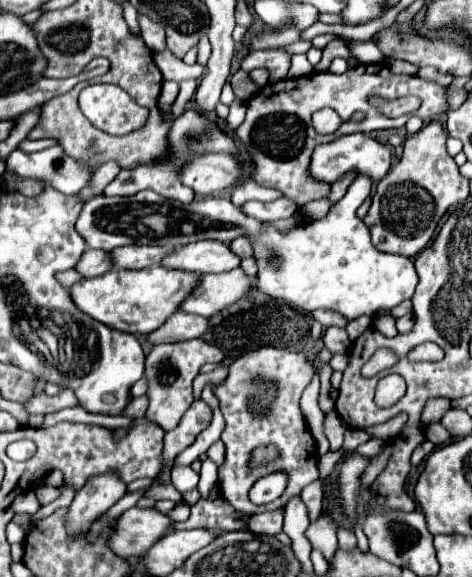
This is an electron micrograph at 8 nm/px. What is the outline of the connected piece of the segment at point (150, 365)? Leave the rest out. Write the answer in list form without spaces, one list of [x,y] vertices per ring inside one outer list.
[[[189,339],[179,343],[167,343],[167,345],[155,345],[151,353],[145,359],[145,377],[149,381],[149,409],[147,417],[159,425],[163,431],[171,431],[177,427],[183,413],[193,403],[193,379],[197,377],[201,365],[205,363],[221,363],[223,351],[215,345],[205,343],[203,339]]]

